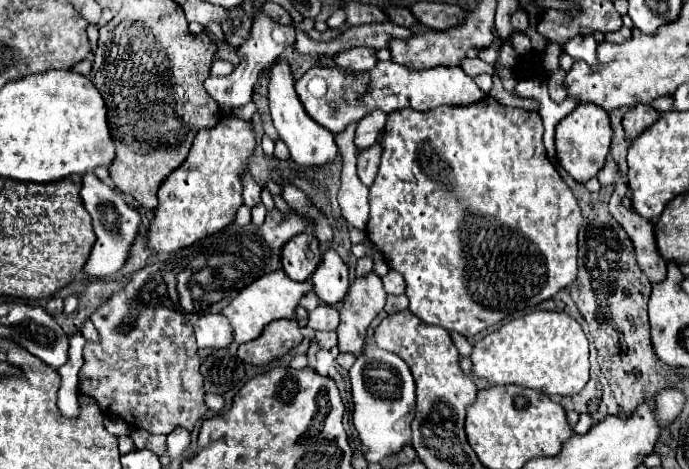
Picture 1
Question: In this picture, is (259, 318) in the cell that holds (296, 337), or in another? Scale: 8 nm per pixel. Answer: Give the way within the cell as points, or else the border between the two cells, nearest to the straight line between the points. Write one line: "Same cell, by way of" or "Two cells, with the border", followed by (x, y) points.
Two cells, with the border (236, 346), (254, 341), (262, 334), (266, 326), (270, 325), (270, 322), (295, 318)

